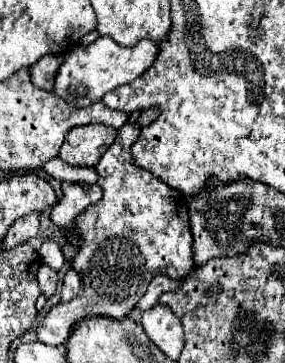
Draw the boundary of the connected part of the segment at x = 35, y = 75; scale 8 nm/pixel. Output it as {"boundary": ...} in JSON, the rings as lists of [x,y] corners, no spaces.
{"boundary":[[[46,55],[46,57],[38,59],[30,69],[32,83],[36,87],[42,87],[44,91],[52,91],[54,77],[56,77],[60,65],[62,65],[62,55]]]}

